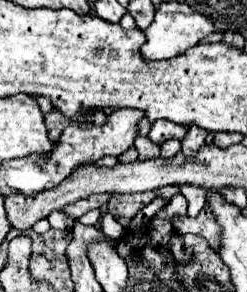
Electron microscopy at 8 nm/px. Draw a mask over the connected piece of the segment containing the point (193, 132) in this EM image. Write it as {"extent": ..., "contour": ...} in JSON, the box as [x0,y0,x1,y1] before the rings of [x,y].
{"extent":[181,126,207,156],"contour":[[[189,126],[187,136],[181,140],[183,154],[185,156],[195,156],[197,148],[201,148],[201,144],[205,144],[205,136],[207,136],[207,130],[203,130],[199,126]]]}

